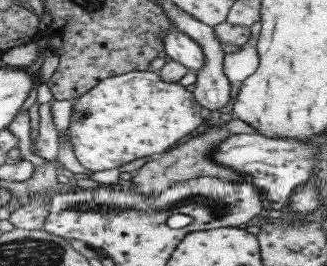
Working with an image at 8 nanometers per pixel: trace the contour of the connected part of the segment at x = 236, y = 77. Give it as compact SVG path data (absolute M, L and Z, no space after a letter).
M256 21L254 25L250 26L250 30L252 31L250 42L244 44L240 51L228 53L224 56L222 69L229 82L244 82L253 72L256 72L260 59L256 43L258 43L258 39L260 38L261 29L261 21Z

